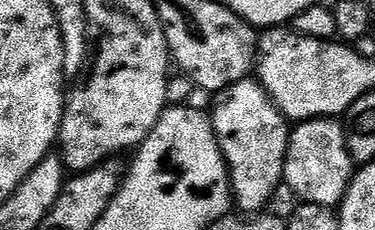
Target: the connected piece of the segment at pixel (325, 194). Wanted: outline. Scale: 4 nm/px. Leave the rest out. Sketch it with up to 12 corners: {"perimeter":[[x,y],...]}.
{"perimeter":[[336,118],[288,134],[283,183],[305,204],[335,209],[354,161]]}

